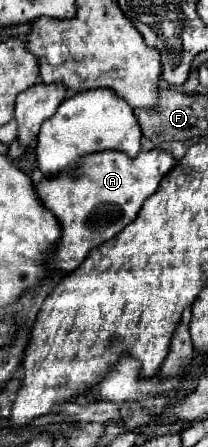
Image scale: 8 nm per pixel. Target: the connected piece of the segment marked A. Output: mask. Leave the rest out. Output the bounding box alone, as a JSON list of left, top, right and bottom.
[35,148,175,272]

